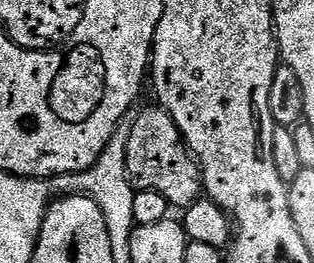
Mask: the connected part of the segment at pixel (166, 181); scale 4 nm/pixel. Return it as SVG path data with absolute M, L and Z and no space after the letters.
M159 106L148 108L130 124L130 142L126 146L128 178L137 189L152 188L166 198L173 209L189 208L202 196L199 164L184 143L174 118Z

